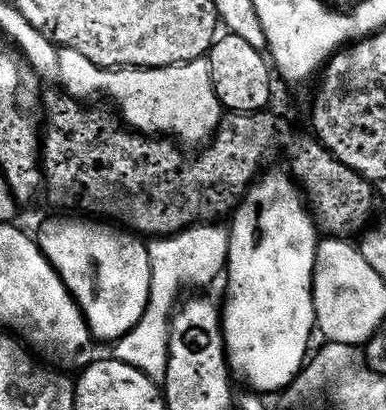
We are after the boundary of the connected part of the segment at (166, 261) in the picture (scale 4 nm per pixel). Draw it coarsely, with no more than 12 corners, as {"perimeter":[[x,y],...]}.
{"perimeter":[[197,223],[148,245],[140,322],[115,360],[154,382],[168,370],[168,327],[183,289],[228,268],[229,230]]}

